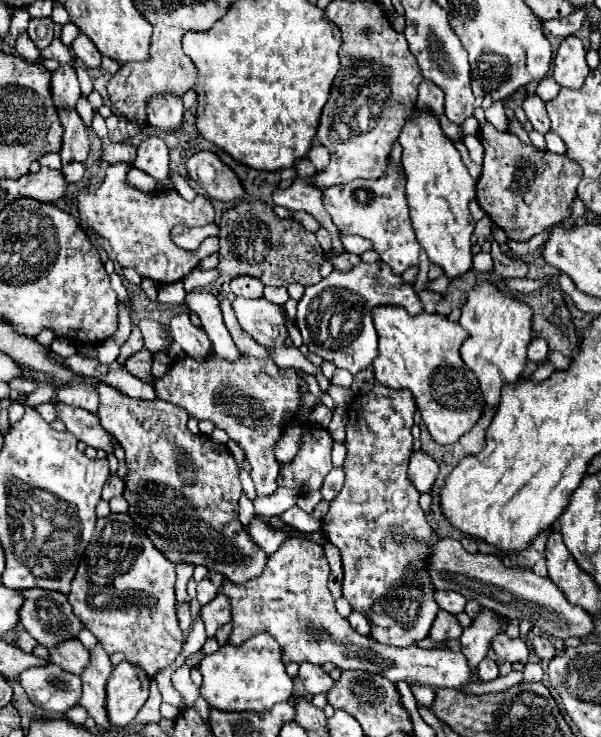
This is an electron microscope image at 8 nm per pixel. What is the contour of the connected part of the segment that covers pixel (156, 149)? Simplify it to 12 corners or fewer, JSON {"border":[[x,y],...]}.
{"border":[[148,137],[132,167],[156,181],[168,177],[168,147]]}

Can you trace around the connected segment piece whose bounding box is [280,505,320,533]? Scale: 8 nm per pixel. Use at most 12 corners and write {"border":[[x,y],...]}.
{"border":[[298,505],[280,519],[308,533],[320,529],[320,521]]}

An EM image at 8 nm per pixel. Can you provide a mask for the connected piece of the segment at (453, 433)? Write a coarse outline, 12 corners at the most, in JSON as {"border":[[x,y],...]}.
{"border":[[378,305],[376,379],[412,393],[436,443],[486,405],[448,317]]}

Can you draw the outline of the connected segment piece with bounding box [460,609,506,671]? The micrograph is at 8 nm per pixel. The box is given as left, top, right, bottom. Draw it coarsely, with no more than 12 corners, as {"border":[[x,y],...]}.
{"border":[[490,609],[462,631],[460,653],[472,671],[486,657],[492,637],[506,631]]}

